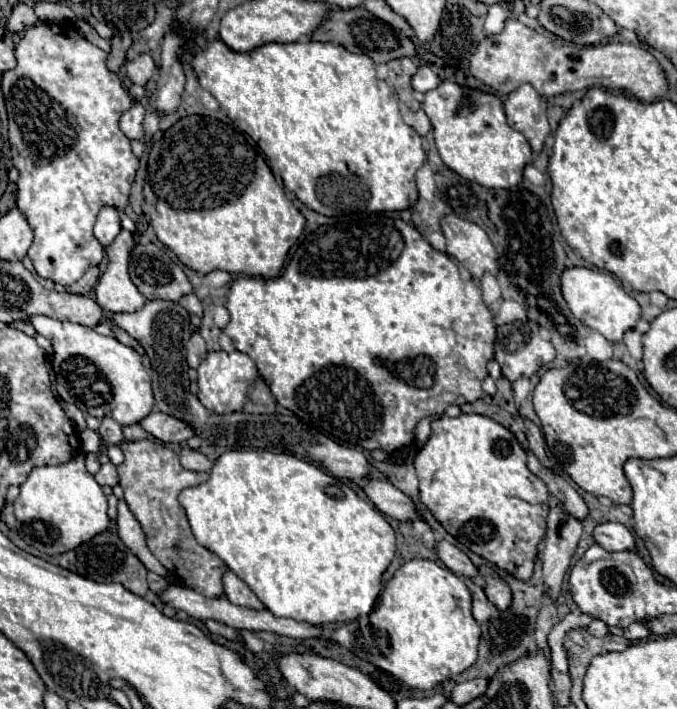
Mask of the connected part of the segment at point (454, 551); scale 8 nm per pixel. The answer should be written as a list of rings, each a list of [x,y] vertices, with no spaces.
[[[440,540],[436,544],[436,554],[444,562],[444,566],[450,568],[458,576],[476,576],[478,574],[472,560],[462,550],[458,550],[454,544],[450,544],[446,540]]]

